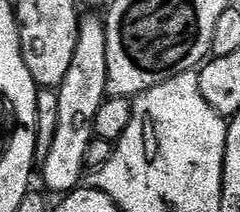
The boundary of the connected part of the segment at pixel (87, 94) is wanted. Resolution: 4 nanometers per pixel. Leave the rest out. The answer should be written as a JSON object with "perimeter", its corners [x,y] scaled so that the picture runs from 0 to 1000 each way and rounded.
{"perimeter":[[[346,75],[329,104],[317,241],[283,349],[242,415],[246,585],[229,660],[200,741],[167,778],[188,873],[246,920],[288,915],[333,868],[333,835],[358,807],[363,708],[396,651],[400,519],[446,453],[446,165],[438,113],[408,75]]]}

